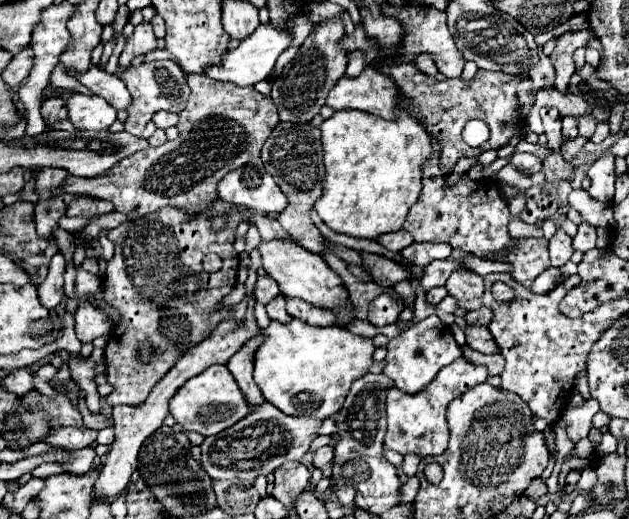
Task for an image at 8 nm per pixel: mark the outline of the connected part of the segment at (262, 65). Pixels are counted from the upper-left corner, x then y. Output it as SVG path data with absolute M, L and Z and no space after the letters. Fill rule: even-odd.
M273 24L267 26L259 26L247 40L243 40L235 50L229 50L223 54L223 60L219 66L211 66L207 68L207 76L217 80L217 82L231 82L237 86L253 86L261 80L267 80L271 76L271 70L277 62L277 56L291 44L291 32L287 30L287 26L283 26L281 30L277 30Z

